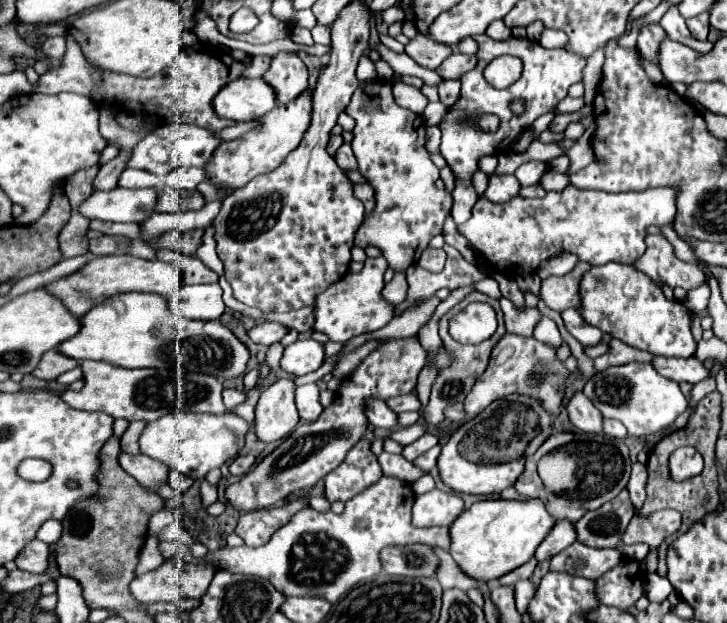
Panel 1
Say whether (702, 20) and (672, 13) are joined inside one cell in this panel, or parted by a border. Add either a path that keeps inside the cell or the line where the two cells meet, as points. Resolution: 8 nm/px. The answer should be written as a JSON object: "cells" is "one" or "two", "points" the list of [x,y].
{"cells":"two","points":[[687,21],[686,24],[688,30],[692,33],[692,36],[696,38],[696,40],[704,41],[707,39]]}

